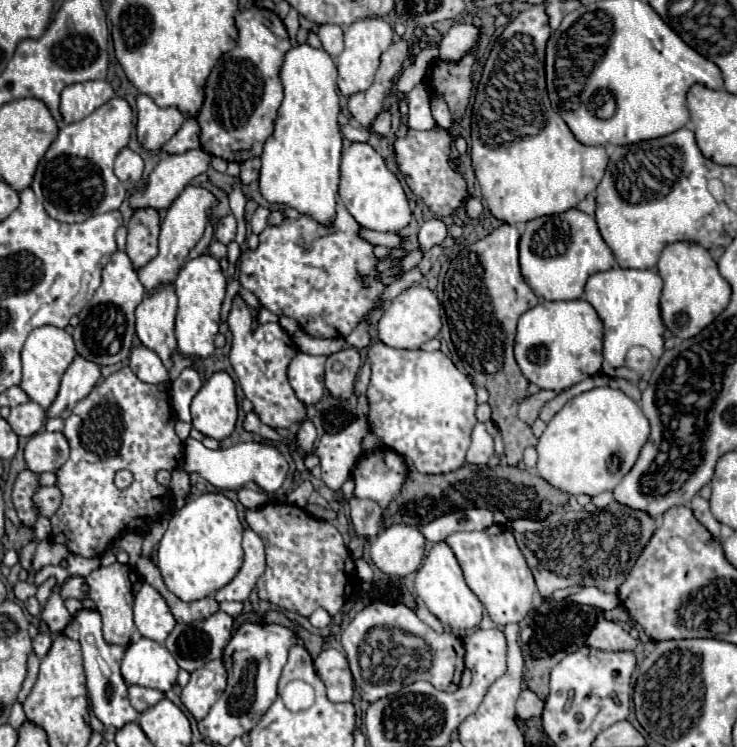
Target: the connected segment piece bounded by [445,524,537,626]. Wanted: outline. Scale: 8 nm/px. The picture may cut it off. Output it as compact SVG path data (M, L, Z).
M493 524L491 528L485 528L481 532L451 534L445 542L453 550L463 570L467 586L483 602L485 610L489 612L495 624L499 626L505 626L511 622L517 624L529 614L533 606L533 594L537 592L537 588L533 582L533 574L509 528Z

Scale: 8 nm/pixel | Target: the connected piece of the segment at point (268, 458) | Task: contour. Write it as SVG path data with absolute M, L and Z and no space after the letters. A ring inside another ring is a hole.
M185 440L183 470L187 474L197 472L201 478L205 478L207 482L211 482L213 486L217 486L221 490L235 490L235 488L241 488L253 480L261 490L275 492L281 488L281 484L287 476L289 464L277 448L267 446L267 444L259 444L259 442L241 442L241 444L235 444L229 448L209 450L197 440ZM187 442L189 442L189 448L187 448Z

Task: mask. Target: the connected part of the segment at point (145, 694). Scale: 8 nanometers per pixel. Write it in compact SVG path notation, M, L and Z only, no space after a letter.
M129 686L129 700L137 712L143 712L163 700L165 694L153 688L143 688L143 686Z

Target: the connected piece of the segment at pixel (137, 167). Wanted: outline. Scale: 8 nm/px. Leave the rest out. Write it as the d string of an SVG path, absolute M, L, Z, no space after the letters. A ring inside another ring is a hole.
M123 148L115 158L115 176L125 184L137 184L143 176L143 160L131 148Z

